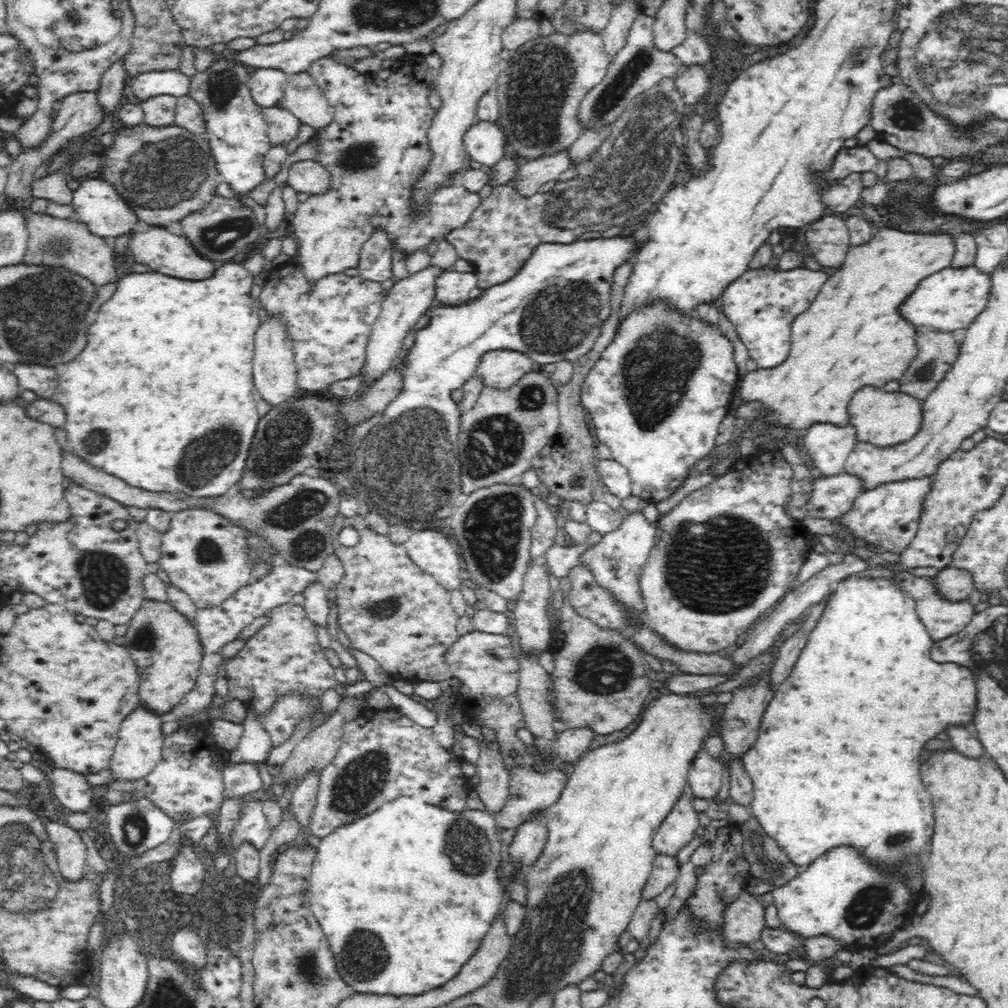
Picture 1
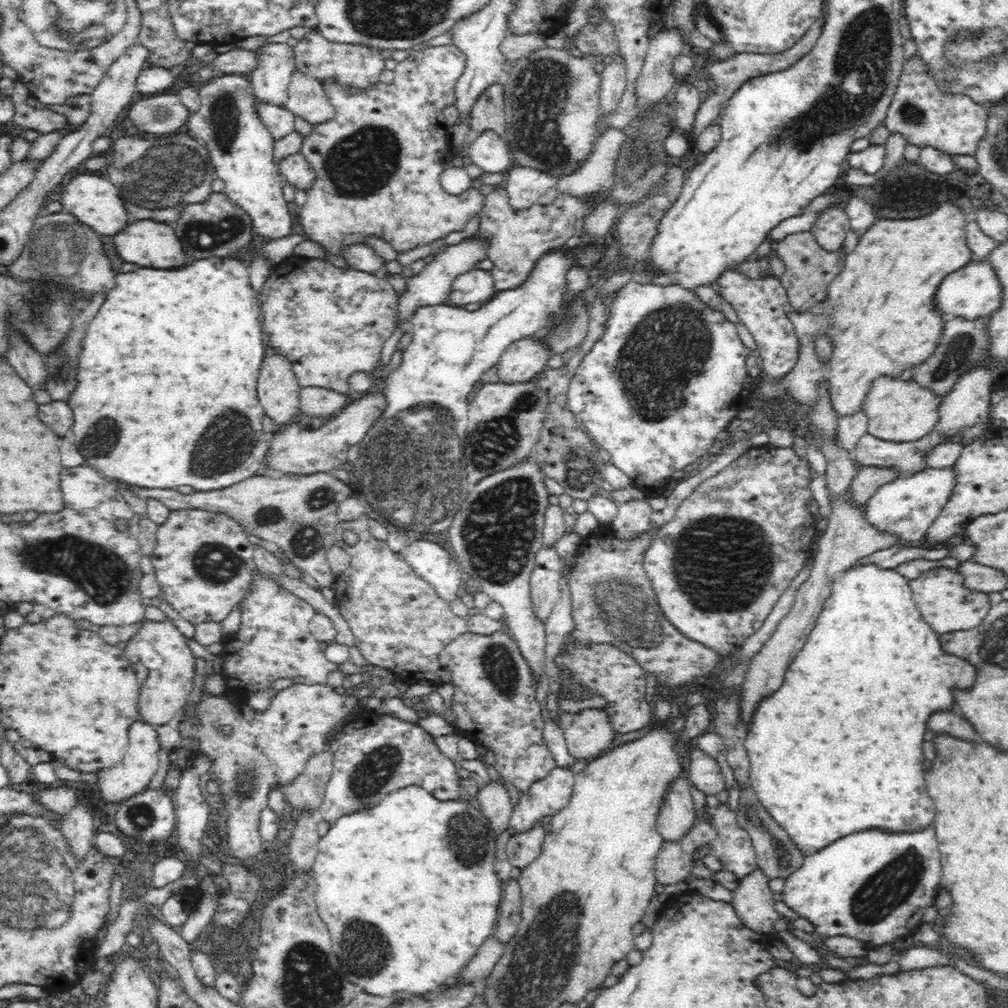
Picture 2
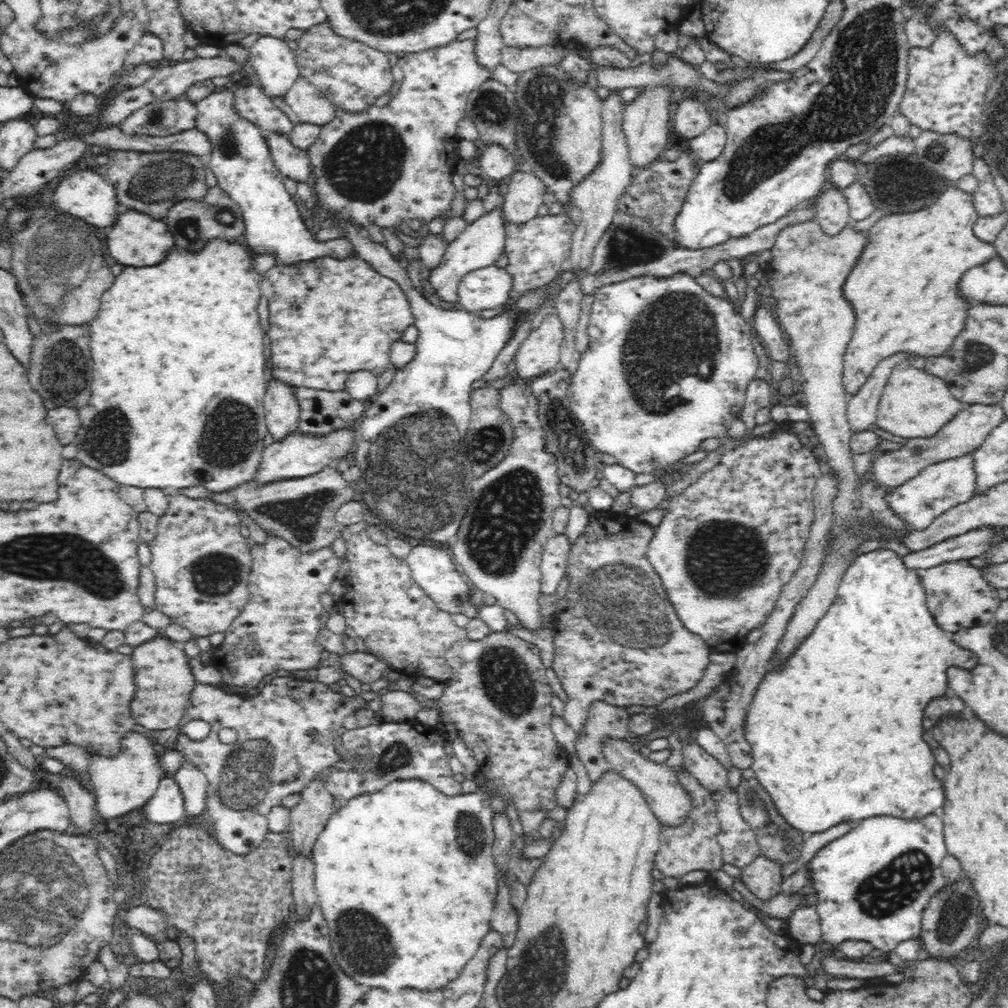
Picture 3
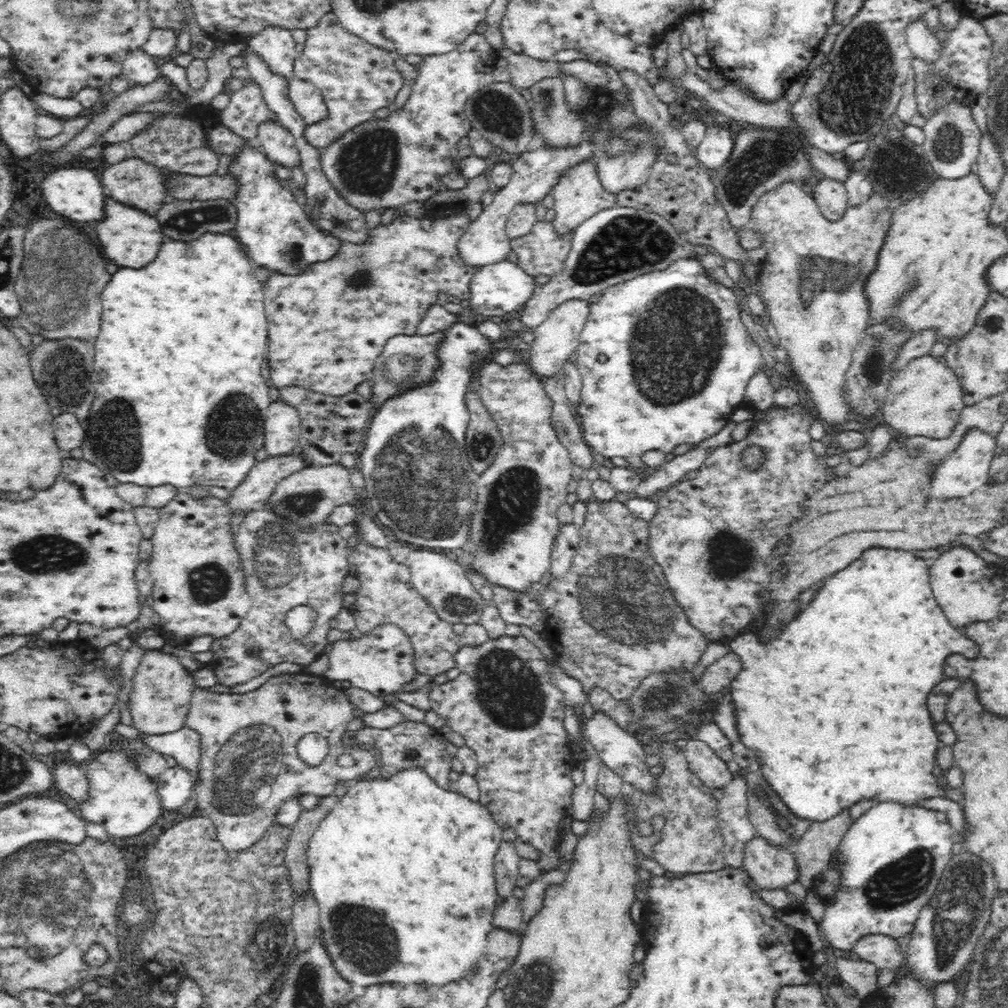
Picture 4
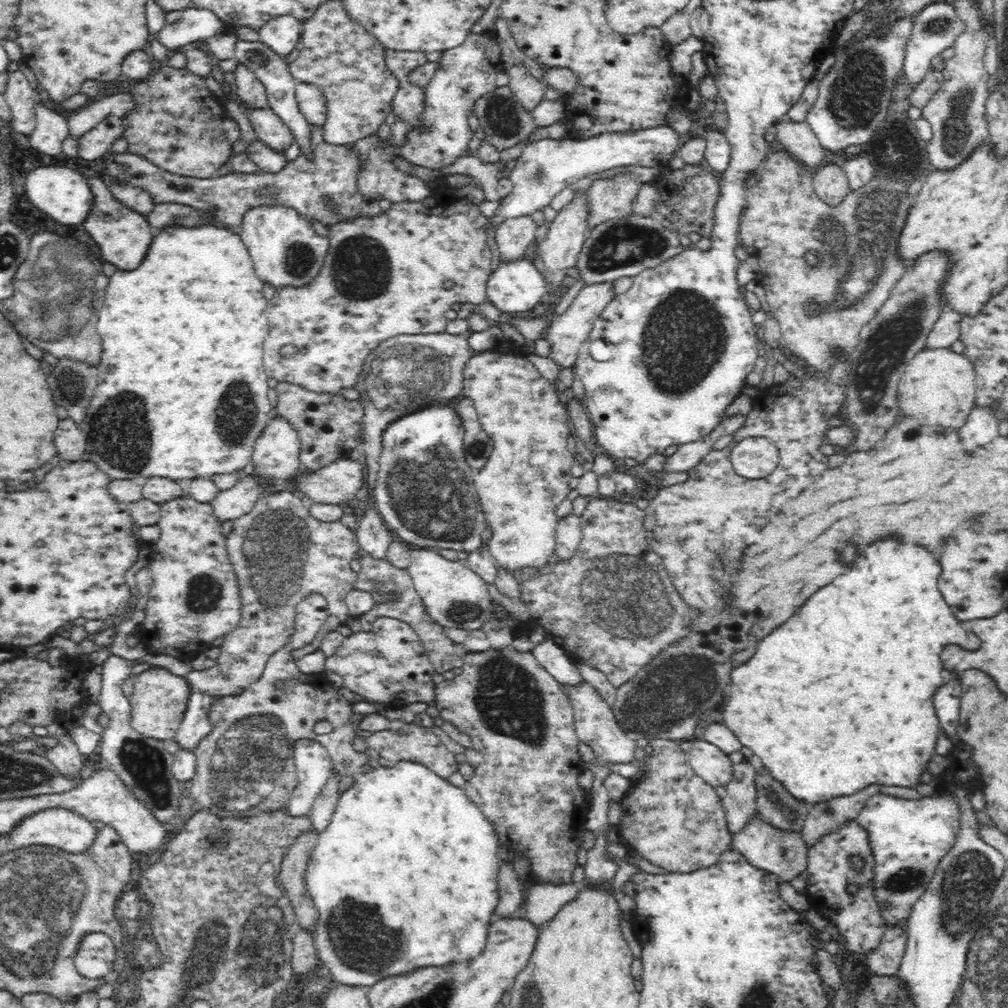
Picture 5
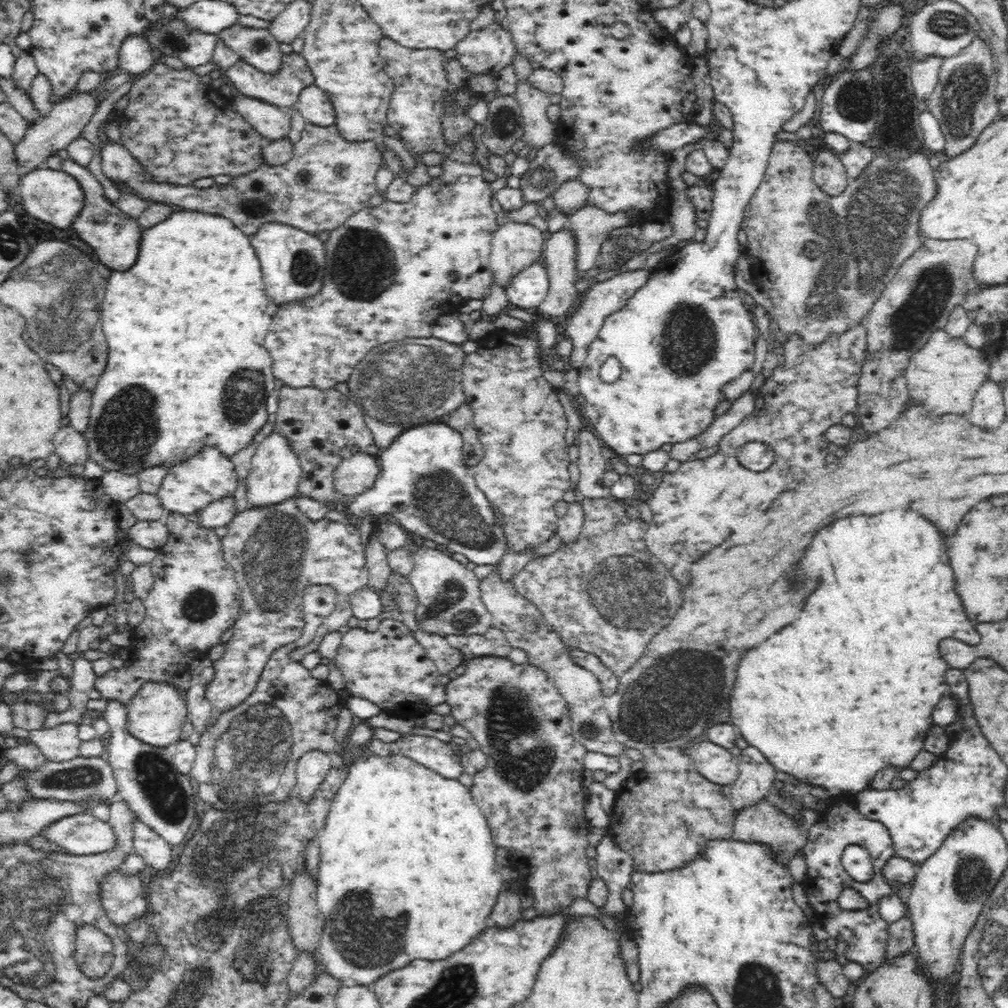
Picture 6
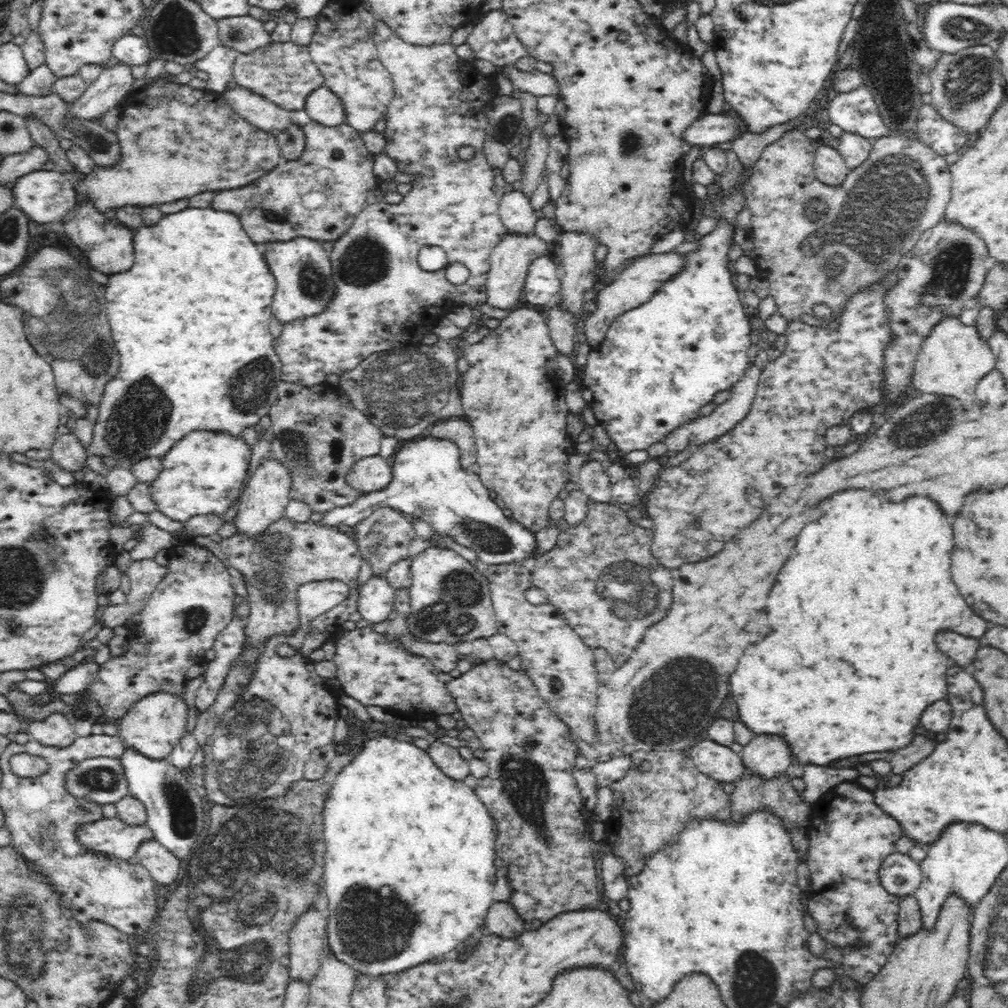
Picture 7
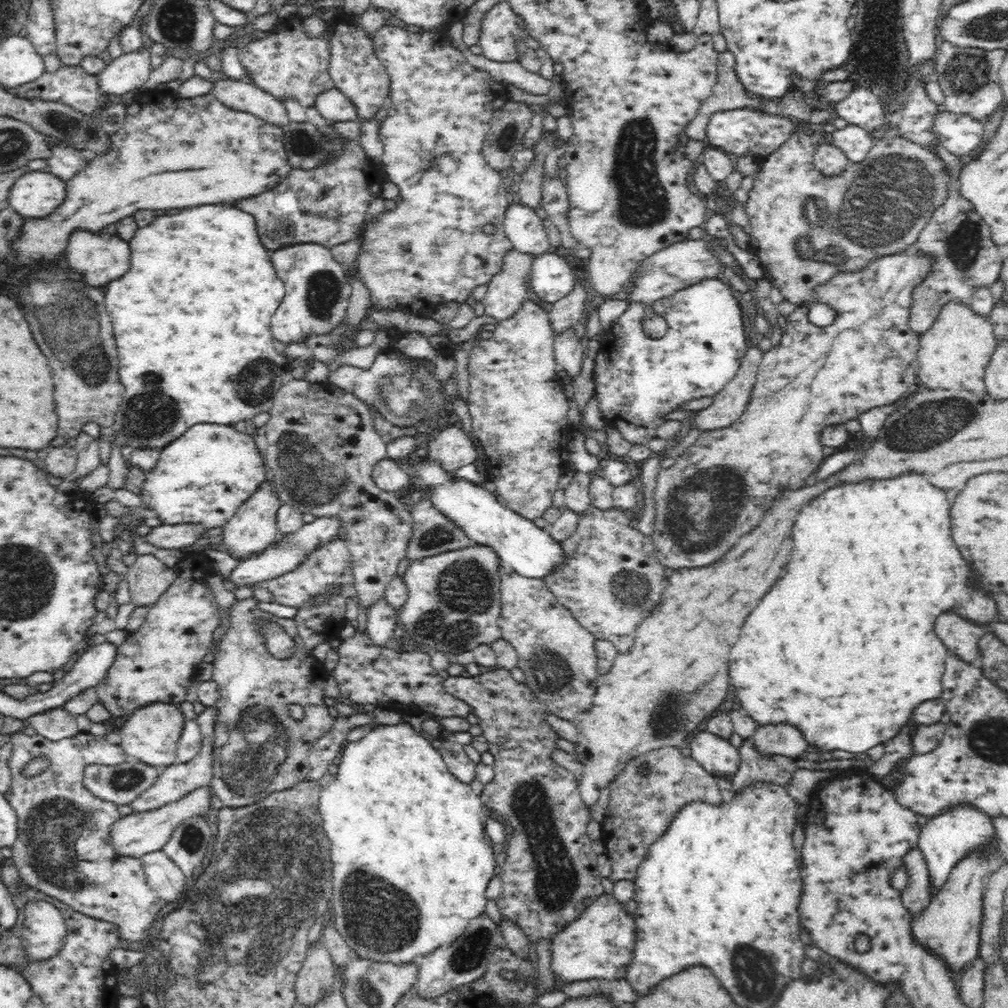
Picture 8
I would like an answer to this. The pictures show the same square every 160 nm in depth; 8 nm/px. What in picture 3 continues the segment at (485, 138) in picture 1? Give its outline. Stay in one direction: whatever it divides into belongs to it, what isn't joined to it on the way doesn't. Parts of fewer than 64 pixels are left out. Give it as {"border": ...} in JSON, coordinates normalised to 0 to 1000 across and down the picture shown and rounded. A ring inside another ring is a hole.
{"border":[[[483,142],[480,148],[474,149],[471,160],[484,179],[500,179],[514,167],[508,152],[492,142]]]}

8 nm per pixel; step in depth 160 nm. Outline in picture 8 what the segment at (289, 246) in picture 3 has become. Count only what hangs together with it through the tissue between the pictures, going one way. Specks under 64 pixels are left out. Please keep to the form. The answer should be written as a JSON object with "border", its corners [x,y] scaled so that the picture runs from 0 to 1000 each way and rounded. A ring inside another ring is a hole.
{"border":[[[313,241],[294,242],[270,250],[270,262],[284,284],[284,294],[270,313],[270,333],[281,340],[301,338],[308,332],[323,332],[344,313],[349,283],[328,248]]]}

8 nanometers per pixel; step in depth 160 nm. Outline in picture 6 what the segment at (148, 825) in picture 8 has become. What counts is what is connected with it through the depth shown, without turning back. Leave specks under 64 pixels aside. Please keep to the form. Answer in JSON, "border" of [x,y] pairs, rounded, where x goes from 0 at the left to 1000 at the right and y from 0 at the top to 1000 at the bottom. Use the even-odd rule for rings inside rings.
{"border":[[[90,806],[64,810],[60,813],[55,813],[40,825],[41,829],[45,829],[50,835],[54,835],[60,839],[62,844],[72,849],[91,849],[101,847],[101,845],[109,845],[113,838],[116,838],[115,828],[112,821],[107,815],[103,815],[93,811]]]}

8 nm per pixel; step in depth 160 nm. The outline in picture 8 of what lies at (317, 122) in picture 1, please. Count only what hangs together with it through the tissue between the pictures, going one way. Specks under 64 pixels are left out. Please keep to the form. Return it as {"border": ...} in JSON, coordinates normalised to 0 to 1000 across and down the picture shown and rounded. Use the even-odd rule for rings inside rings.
{"border":[[[333,86],[318,91],[312,105],[326,121],[356,120],[351,102]]]}

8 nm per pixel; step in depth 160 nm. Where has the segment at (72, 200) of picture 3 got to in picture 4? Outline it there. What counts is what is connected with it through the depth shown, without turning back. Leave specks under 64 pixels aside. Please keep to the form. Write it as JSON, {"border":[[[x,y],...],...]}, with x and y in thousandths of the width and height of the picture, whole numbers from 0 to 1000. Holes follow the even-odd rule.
{"border":[[[76,165],[53,167],[46,173],[42,183],[44,183],[42,190],[44,190],[48,206],[56,208],[58,212],[62,212],[65,216],[77,218],[77,220],[101,218],[105,192],[103,192],[103,186],[101,186],[99,178],[93,170]]]}

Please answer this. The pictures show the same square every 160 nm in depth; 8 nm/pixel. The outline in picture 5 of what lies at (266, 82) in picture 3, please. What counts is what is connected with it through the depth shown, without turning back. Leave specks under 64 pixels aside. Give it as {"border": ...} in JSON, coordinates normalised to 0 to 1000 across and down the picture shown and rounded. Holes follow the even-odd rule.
{"border":[[[282,14],[266,21],[257,30],[258,41],[272,49],[280,58],[286,56],[299,40],[300,20]]]}

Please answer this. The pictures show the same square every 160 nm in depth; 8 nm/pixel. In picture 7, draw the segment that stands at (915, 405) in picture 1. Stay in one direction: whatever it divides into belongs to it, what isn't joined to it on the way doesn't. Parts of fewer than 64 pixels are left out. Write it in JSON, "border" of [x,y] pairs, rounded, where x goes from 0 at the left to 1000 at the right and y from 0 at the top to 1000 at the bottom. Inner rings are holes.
{"border":[[[951,314],[933,317],[915,339],[907,361],[904,381],[917,391],[946,393],[955,399],[964,399],[967,385],[973,376],[987,367],[987,353],[978,338],[972,336],[967,321],[956,323]]]}

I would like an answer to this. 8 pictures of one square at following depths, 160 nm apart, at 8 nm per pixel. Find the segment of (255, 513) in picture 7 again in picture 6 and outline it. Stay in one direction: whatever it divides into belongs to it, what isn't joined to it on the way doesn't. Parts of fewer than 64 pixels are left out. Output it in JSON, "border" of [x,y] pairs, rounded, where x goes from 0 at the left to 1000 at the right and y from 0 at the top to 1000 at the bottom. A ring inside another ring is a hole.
{"border":[[[271,429],[257,435],[257,440],[249,454],[249,467],[245,472],[245,494],[248,504],[266,504],[278,500],[281,496],[294,493],[300,472],[296,451],[288,443],[286,436],[280,430]]]}

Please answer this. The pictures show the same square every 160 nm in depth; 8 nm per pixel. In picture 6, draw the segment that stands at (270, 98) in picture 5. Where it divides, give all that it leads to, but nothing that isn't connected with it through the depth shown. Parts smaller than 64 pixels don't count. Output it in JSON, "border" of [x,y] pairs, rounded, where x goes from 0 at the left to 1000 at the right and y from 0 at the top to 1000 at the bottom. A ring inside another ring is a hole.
{"border":[[[236,22],[228,28],[222,28],[216,34],[218,40],[230,49],[238,59],[264,73],[276,73],[280,67],[278,44],[268,30],[240,27]]]}

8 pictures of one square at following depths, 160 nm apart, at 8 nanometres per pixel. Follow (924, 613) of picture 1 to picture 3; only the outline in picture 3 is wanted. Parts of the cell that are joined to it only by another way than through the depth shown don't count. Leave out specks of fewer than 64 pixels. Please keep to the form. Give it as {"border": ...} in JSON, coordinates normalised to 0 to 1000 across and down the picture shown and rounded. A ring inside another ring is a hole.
{"border":[[[958,555],[937,558],[931,562],[911,566],[919,588],[919,597],[935,625],[945,629],[949,625],[973,622],[986,613],[993,594],[990,593],[990,583],[978,577],[973,564],[966,563]]]}

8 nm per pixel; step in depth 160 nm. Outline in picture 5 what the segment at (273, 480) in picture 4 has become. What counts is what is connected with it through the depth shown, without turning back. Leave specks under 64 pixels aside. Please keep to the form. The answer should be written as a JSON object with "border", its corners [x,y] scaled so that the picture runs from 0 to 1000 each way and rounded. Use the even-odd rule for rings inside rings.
{"border":[[[254,470],[238,473],[228,485],[216,487],[208,498],[215,515],[222,518],[243,512],[252,505],[254,497],[262,491],[260,479],[256,479]]]}

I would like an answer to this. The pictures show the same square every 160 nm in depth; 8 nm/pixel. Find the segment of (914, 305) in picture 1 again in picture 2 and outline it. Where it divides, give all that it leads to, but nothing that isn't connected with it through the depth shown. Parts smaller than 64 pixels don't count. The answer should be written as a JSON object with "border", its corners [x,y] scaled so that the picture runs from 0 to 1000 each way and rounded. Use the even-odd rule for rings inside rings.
{"border":[[[980,258],[964,259],[958,262],[958,265],[944,270],[942,274],[935,277],[930,288],[931,290],[927,294],[927,305],[938,316],[952,314],[958,317],[966,317],[980,314],[994,304],[993,284],[988,275],[988,270]]]}

